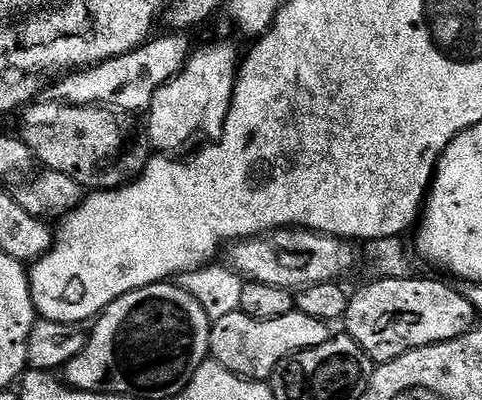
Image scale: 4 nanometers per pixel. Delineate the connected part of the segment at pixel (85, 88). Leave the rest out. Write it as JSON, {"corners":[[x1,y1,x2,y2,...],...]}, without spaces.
{"corners":[[171,31,166,35,168,37,156,36,147,40,140,49,131,53,102,61,99,65,68,72,63,77,67,77,64,81,56,80,51,85,55,90,55,97,65,97,70,101,95,101,95,97,99,97,99,101,114,101,118,109,128,115,133,115,136,105,150,107,148,99,153,99,153,95,163,84,183,70,184,63,193,52,193,44,187,38,190,36,179,31]]}

